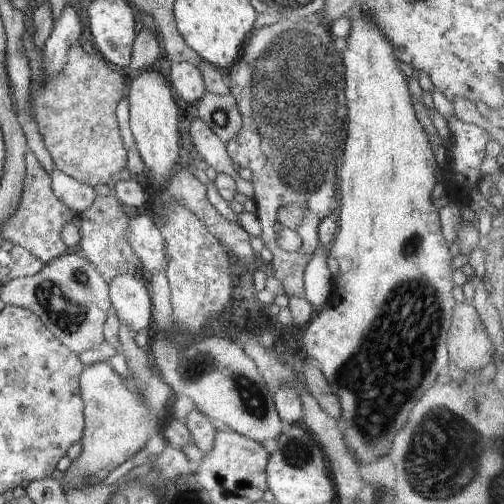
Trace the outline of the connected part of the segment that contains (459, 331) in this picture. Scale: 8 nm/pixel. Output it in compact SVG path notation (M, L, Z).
M470 302L455 303L447 335L449 360L456 367L484 372L492 362L494 348L478 312Z

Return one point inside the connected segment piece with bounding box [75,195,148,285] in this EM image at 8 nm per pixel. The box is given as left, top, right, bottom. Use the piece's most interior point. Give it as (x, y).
(103, 226)

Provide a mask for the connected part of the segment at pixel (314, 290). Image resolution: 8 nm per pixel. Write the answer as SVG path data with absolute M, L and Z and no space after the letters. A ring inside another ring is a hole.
M322 245L318 246L305 269L305 298L316 310L325 307L334 288L333 276L328 268L327 258L328 249Z

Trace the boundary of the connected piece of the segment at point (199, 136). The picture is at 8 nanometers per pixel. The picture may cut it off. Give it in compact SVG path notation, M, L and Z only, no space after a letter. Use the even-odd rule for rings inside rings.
M201 119L190 124L190 138L192 138L193 152L197 152L203 161L208 163L216 173L230 176L236 182L237 192L254 199L254 190L251 182L240 177L238 168L230 159L225 143Z

